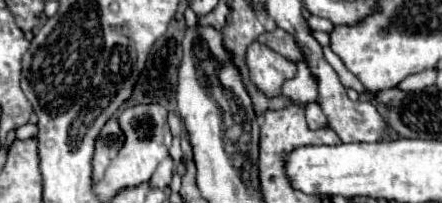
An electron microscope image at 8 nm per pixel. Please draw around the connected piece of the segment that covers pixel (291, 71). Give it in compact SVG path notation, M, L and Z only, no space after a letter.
M254 43L248 49L250 77L260 91L274 97L282 91L282 83L296 75L296 65L262 43Z

